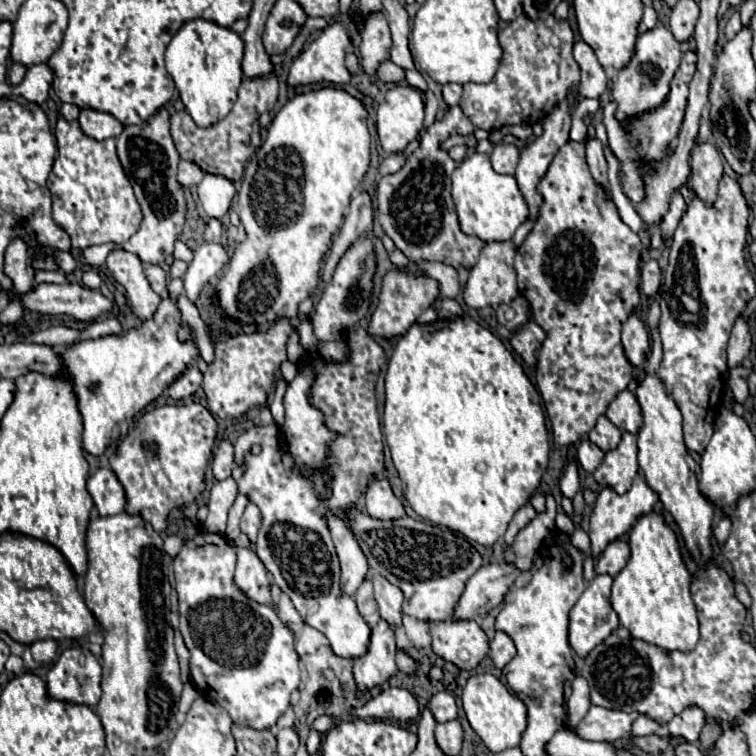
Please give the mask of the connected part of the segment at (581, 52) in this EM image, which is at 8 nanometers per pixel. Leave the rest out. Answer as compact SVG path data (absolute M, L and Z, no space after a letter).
M578 40L574 44L574 58L582 70L582 78L580 78L580 84L576 88L576 90L580 90L580 98L576 98L576 104L582 98L600 98L600 94L606 92L608 78L604 74L604 68L596 60L594 50L586 42Z

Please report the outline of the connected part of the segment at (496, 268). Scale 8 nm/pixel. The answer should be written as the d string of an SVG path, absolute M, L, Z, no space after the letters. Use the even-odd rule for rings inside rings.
M512 240L508 242L488 242L480 256L476 266L470 270L466 290L464 290L464 302L468 308L486 308L502 302L512 302L518 296L516 288L516 272L514 272L514 256L516 256L516 246Z

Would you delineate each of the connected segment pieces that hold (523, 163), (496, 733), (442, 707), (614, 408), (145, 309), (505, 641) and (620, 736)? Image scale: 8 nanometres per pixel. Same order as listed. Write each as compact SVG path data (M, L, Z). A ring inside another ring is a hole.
M572 92L568 98L564 98L546 118L544 118L544 134L538 136L532 144L524 146L522 148L522 154L520 154L520 162L518 162L518 168L516 168L516 174L514 178L518 180L518 186L528 202L528 208L530 208L530 220L536 220L538 218L538 212L540 212L540 206L542 206L542 198L538 194L538 182L540 178L546 174L554 154L560 150L560 146L564 146L568 142L568 132L570 132L570 120L572 120Z
M492 674L472 676L468 680L468 684L464 686L462 704L464 704L470 726L492 752L504 752L506 748L516 748L520 744L522 734L528 724L526 706L496 676L492 676Z
M438 692L430 698L428 702L428 708L432 710L434 714L434 720L436 722L448 722L448 720L456 720L456 702L454 702L454 696L450 692Z
M628 390L616 396L616 400L608 406L606 416L620 430L626 430L630 434L638 434L640 430L640 404L636 402L636 396Z
M114 250L108 256L106 266L112 272L112 276L126 288L132 312L140 320L152 318L152 314L160 304L160 296L150 288L140 258L136 258L136 254L126 250Z
M496 632L494 640L490 642L490 658L498 670L502 670L516 654L516 646L512 638L504 632Z
M592 706L586 718L578 724L576 734L584 740L602 740L602 742L616 742L632 736L632 722L640 714L636 712L622 712L622 710L608 710L602 706Z

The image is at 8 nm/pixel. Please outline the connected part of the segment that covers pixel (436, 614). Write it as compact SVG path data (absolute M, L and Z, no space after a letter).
M350 506L340 516L352 526L352 534L358 540L370 568L404 592L404 614L416 616L424 622L452 618L468 578L482 566L482 556L464 536L454 534L448 528L418 522L410 516L388 522L376 520L356 506Z

